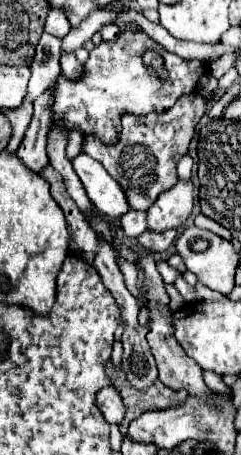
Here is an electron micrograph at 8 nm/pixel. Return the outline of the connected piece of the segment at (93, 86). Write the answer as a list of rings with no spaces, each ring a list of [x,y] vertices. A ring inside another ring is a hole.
[[[125,30],[117,42],[101,42],[91,50],[89,60],[85,62],[83,78],[69,80],[59,76],[51,94],[51,114],[53,120],[69,134],[79,128],[85,136],[99,136],[105,144],[115,144],[121,132],[123,114],[151,114],[171,108],[179,96],[193,94],[197,90],[199,74],[205,72],[205,64],[197,60],[183,60],[163,46],[153,42],[147,34]],[[145,50],[157,50],[163,60],[169,76],[165,80],[153,76],[141,62]]]

